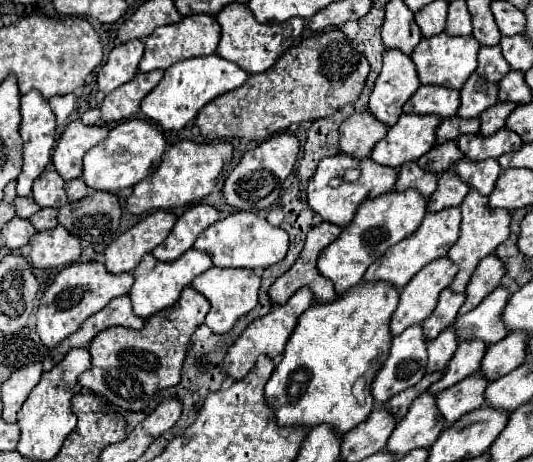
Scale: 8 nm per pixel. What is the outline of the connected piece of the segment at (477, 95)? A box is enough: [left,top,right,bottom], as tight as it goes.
[457,73,499,119]

